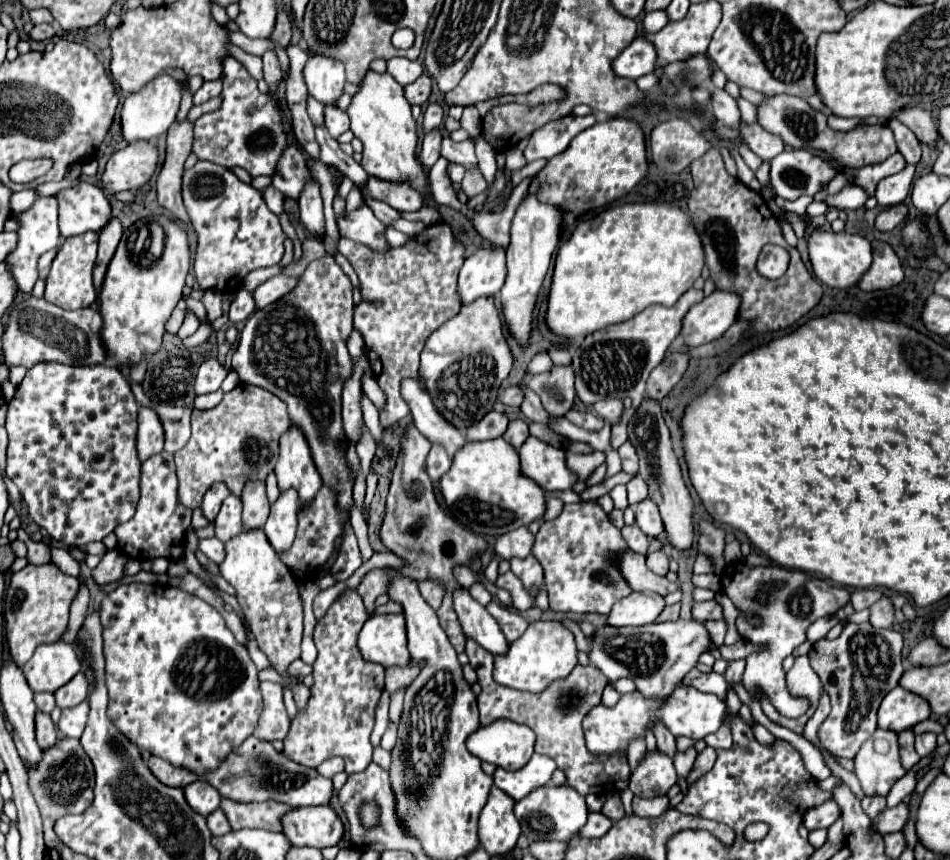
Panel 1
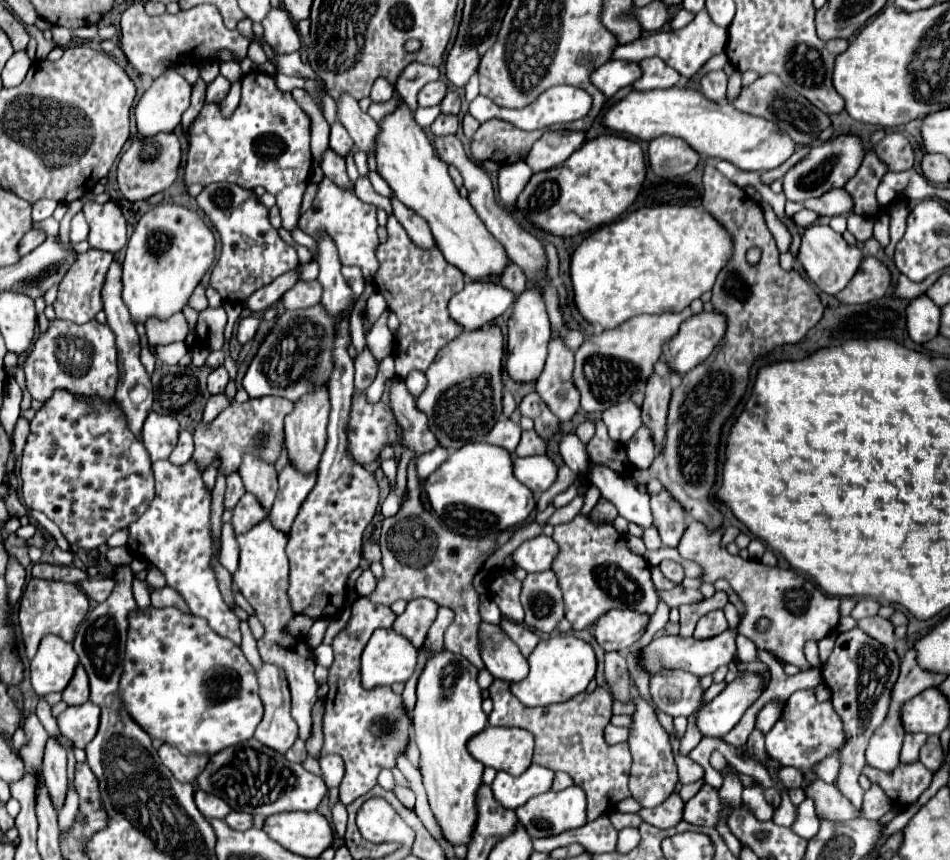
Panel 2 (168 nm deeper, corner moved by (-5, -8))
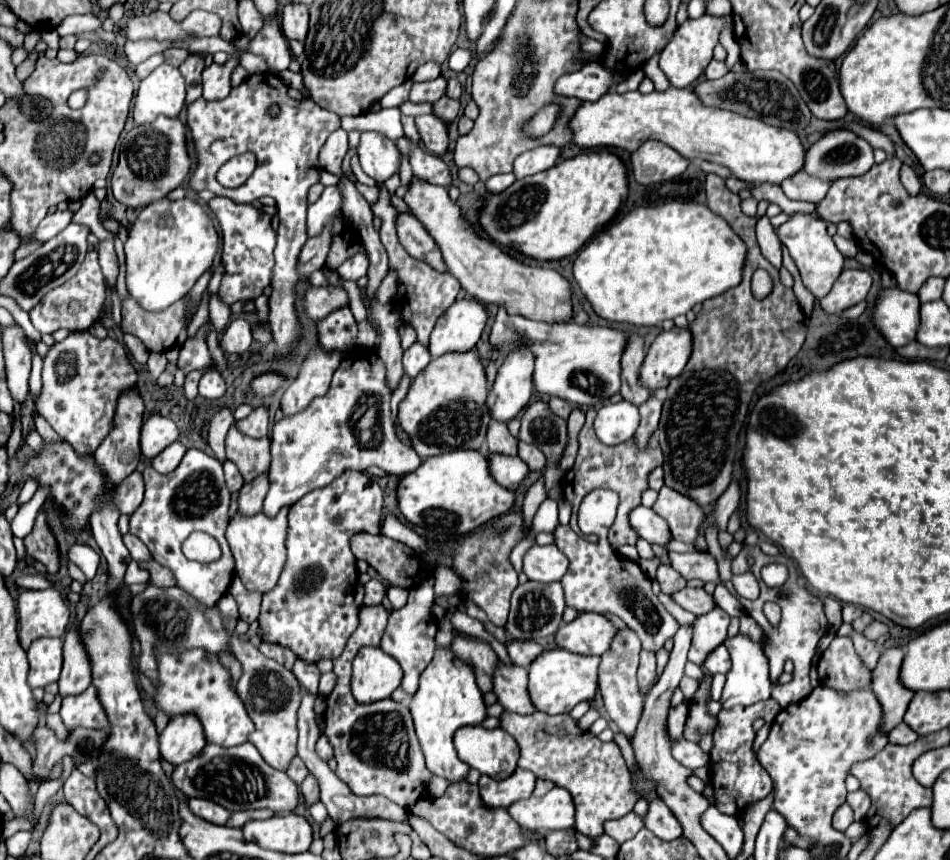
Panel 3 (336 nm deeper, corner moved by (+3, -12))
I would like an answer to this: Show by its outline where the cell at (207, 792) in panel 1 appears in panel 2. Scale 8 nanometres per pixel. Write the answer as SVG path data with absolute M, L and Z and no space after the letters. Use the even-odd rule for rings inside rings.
M196 791L196 805L202 811L202 815L206 819L224 819L232 809L226 805L226 801L222 801L220 797L212 797L210 793L204 791Z

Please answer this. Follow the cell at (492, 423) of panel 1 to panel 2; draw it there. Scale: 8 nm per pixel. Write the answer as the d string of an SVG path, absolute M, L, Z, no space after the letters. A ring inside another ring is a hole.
M500 419L496 425L494 425L494 429L490 431L490 435L488 435L488 443L492 443L492 445L498 445L498 447L504 447L512 457L516 457L514 455L514 449L516 449L516 445L518 445L518 441L520 441L520 425L516 425L514 421L510 421L510 419Z

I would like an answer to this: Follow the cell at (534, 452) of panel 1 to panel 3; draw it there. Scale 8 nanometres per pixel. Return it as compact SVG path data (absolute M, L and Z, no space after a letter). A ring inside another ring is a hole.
M488 453L488 461L494 481L510 491L516 491L530 473L528 465L520 457L494 457Z

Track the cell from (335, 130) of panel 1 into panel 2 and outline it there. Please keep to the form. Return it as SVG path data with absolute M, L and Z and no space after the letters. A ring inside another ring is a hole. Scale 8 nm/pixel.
M334 123L330 131L330 149L334 149L334 153L338 153L340 157L346 157L352 147L354 147L354 141L346 133L346 127L342 123Z

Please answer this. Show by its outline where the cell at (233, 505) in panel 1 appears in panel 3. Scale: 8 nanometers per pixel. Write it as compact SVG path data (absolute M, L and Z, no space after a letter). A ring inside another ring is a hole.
M258 477L254 483L244 483L238 493L238 513L244 517L252 517L262 511L262 501L268 491L268 477Z

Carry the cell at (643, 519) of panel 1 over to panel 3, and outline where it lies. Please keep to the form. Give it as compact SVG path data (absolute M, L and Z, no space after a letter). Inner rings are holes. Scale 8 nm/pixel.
M666 485L660 489L652 509L666 519L672 539L682 543L692 543L696 539L698 527L706 517L704 509L698 509L694 501L690 501L688 497L682 497L680 493L674 493L674 489Z

